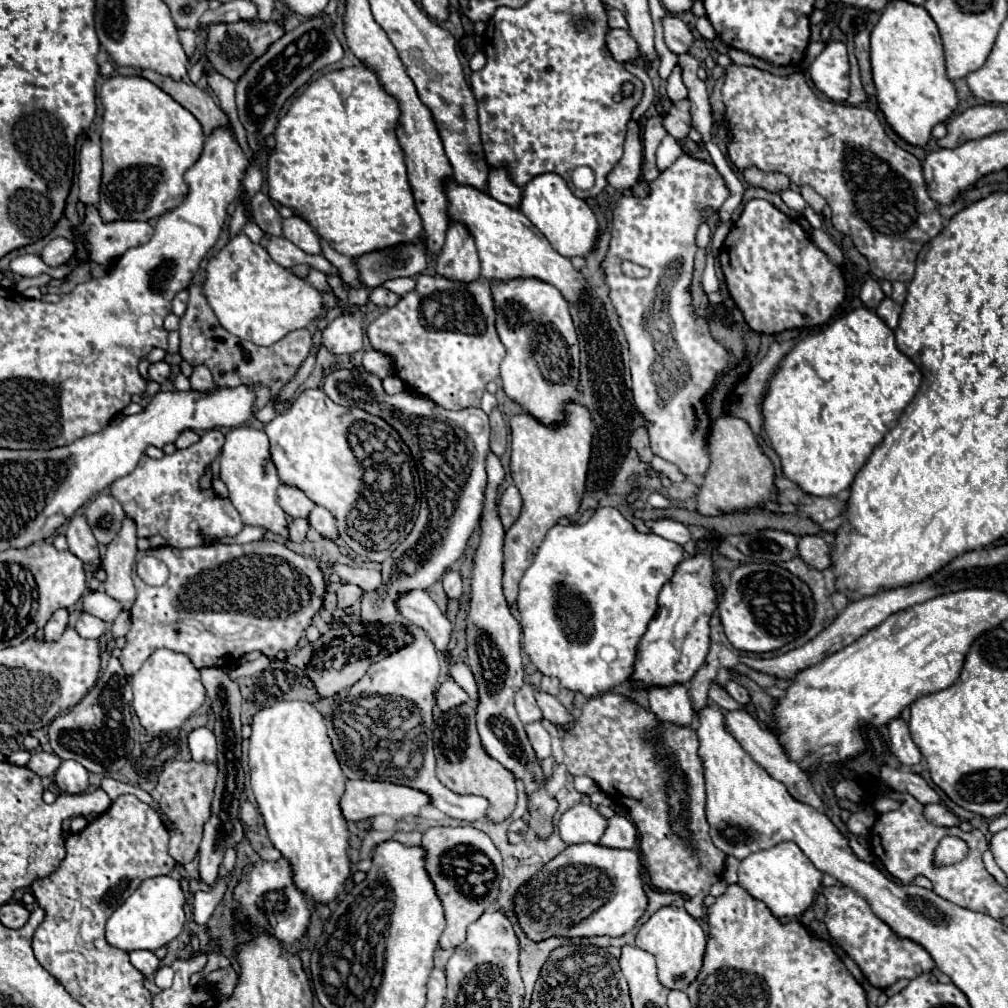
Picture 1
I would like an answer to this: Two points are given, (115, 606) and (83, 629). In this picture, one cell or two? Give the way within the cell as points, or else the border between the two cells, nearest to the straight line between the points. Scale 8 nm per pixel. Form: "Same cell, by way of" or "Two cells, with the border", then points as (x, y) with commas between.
Two cells, with the border (82, 612), (90, 613), (91, 615), (94, 615), (95, 617), (102, 619), (106, 623)

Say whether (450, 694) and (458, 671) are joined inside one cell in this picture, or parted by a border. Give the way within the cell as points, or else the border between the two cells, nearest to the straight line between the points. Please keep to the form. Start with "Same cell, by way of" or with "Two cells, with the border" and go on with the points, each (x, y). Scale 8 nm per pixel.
Two cells, with the border (447, 677), (453, 678), (455, 680), (455, 683), (458, 683), (469, 694), (469, 697), (471, 697), (472, 699), (472, 703)

